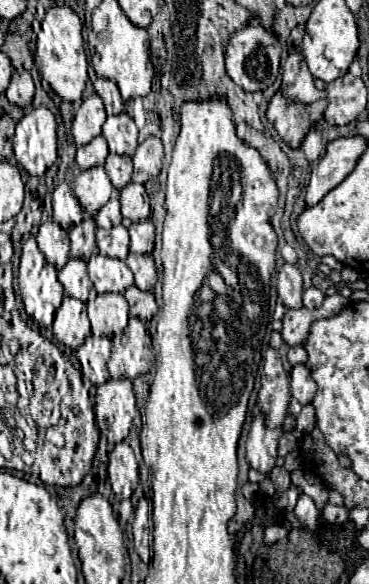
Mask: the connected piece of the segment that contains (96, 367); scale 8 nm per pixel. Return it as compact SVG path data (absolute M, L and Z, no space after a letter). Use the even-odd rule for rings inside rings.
M88 336L79 350L75 352L81 365L83 376L93 384L101 386L105 380L109 380L107 372L107 360L111 355L111 340L107 337Z

